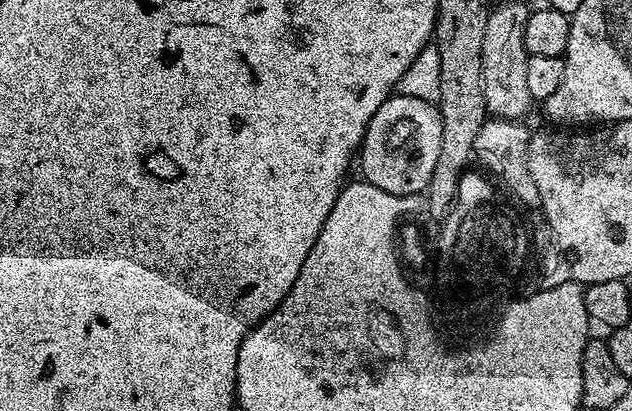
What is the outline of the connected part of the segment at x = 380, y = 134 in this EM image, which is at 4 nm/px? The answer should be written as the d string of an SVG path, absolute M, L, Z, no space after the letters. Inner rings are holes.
M398 94L388 96L387 101L377 110L377 114L373 114L367 132L363 135L361 145L362 179L381 190L389 190L389 194L413 196L422 193L433 177L433 166L437 166L437 154L441 154L441 142L444 135L439 109L432 101Z

